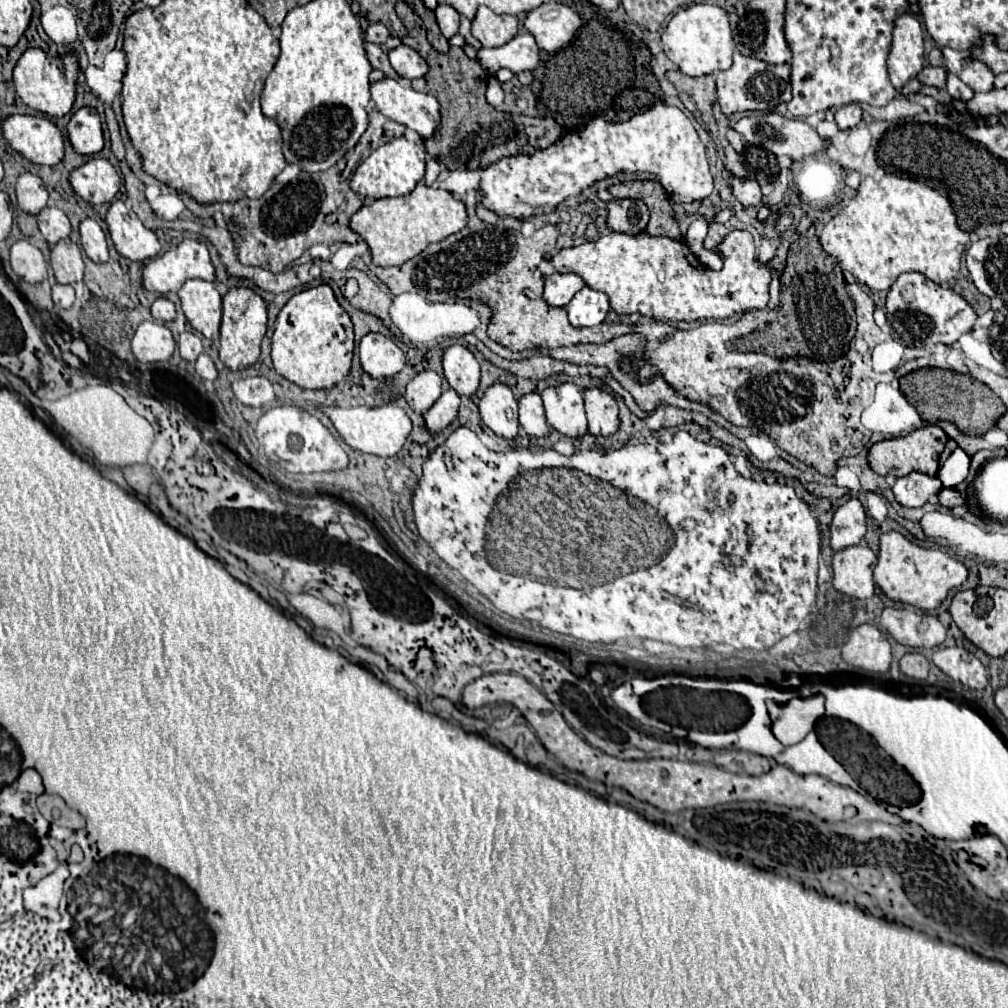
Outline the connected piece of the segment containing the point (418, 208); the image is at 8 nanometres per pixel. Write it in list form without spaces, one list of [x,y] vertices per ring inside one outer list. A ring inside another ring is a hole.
[[[420,182],[408,196],[382,198],[364,204],[356,214],[352,214],[350,228],[368,244],[376,266],[400,266],[420,254],[428,244],[456,234],[466,226],[466,222],[466,208],[460,200],[446,190],[428,188]]]

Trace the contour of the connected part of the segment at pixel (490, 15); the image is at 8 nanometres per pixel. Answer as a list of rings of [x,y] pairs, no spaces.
[[[480,6],[476,18],[472,20],[472,36],[482,42],[482,46],[502,46],[516,36],[518,20],[516,16],[496,14],[488,6]]]

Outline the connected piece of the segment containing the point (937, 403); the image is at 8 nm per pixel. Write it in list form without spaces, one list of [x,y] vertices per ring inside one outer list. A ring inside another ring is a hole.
[[[940,368],[914,370],[900,378],[900,390],[906,396],[906,400],[918,410],[924,422],[934,424],[938,420],[946,420],[956,424],[958,430],[968,436],[986,434],[990,428],[994,428],[996,418],[1004,414],[1004,404],[1000,402],[1000,398],[996,398],[996,394],[986,384],[974,380],[972,376],[958,374],[952,370],[940,370]]]

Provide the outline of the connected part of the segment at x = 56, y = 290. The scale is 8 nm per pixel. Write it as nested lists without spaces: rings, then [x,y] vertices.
[[[54,284],[52,286],[52,300],[62,310],[70,308],[74,304],[74,288],[72,286],[62,286],[62,284]]]

